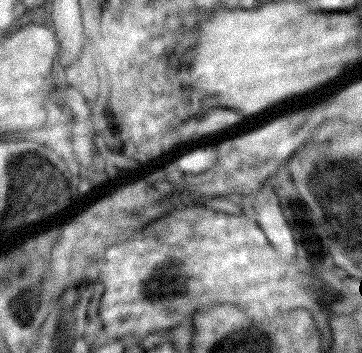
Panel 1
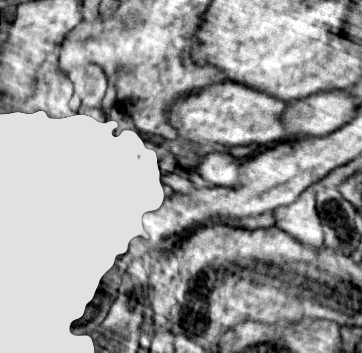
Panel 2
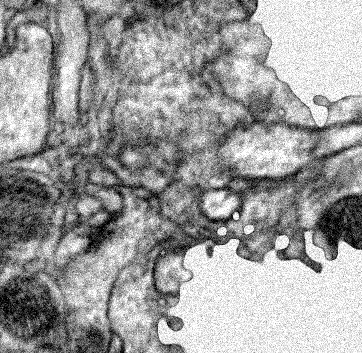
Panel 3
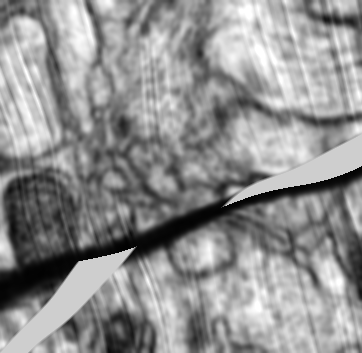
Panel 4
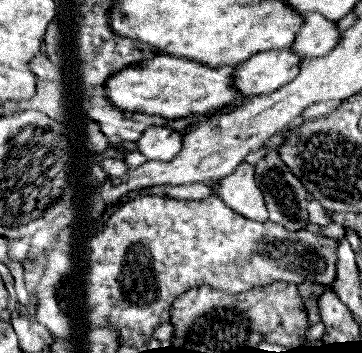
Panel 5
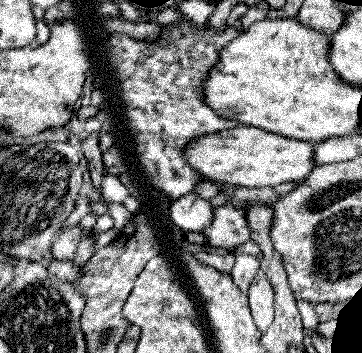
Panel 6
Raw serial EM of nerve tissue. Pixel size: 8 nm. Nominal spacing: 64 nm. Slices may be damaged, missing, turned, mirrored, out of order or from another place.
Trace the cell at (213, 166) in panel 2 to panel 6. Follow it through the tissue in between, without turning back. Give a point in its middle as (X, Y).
(189, 213)

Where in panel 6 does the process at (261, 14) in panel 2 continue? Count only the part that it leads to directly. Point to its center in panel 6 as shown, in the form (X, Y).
(277, 78)

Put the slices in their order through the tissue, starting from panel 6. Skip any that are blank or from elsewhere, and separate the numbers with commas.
6, 3, 4, 1, 5, 2

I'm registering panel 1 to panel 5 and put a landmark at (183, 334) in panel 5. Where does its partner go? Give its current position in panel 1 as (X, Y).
(211, 347)

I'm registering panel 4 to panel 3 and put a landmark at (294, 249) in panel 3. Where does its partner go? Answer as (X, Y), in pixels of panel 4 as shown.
(344, 251)

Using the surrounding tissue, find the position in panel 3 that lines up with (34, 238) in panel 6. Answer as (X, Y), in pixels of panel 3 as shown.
(18, 243)

